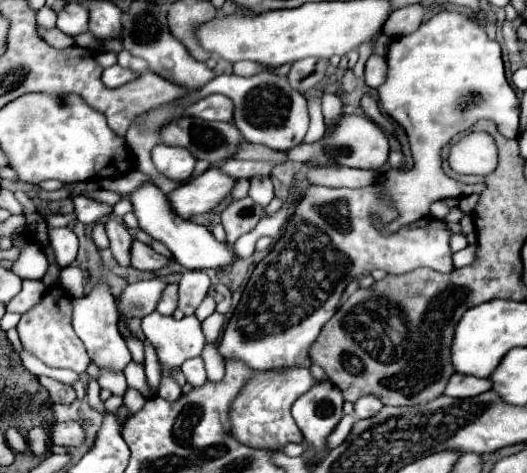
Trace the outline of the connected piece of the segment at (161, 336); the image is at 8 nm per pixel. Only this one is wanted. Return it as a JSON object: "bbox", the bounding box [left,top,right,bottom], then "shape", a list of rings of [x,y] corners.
{"bbox":[142,312,206,402],"shape":[[[152,312],[142,318],[142,330],[144,330],[144,336],[154,344],[154,348],[158,352],[158,360],[160,360],[162,380],[160,380],[158,396],[174,402],[174,398],[178,398],[178,394],[182,394],[182,390],[180,390],[178,382],[172,378],[172,370],[182,366],[188,358],[200,356],[202,348],[206,346],[204,332],[200,330],[200,320],[196,316],[184,316],[182,320],[176,320],[172,316],[162,316],[158,312]]]}

